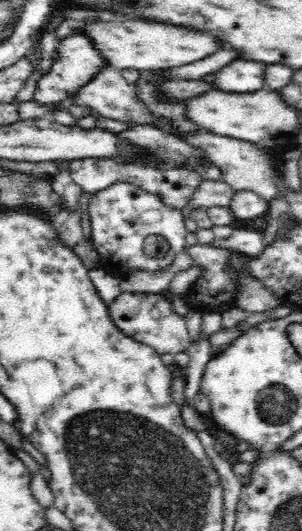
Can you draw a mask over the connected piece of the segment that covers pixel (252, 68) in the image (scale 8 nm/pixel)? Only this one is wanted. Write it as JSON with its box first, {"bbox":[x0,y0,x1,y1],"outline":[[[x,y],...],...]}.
{"bbox":[214,60,264,92],"outline":[[[234,60],[214,74],[224,92],[256,92],[264,86],[264,64],[252,60]]]}

